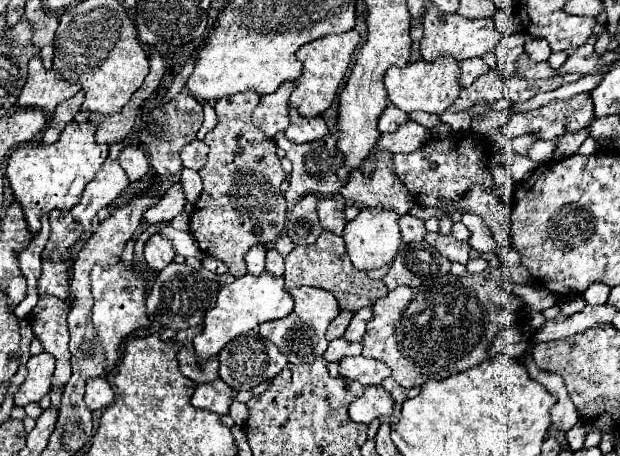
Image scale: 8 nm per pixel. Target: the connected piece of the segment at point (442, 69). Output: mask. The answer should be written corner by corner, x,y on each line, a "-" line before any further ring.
442,56
436,62
424,62
416,60
404,68
392,66
388,68
384,76
384,86
388,90
388,102
404,112
432,112
432,114
444,114
450,110
454,100
460,96
460,70
458,62
450,56

